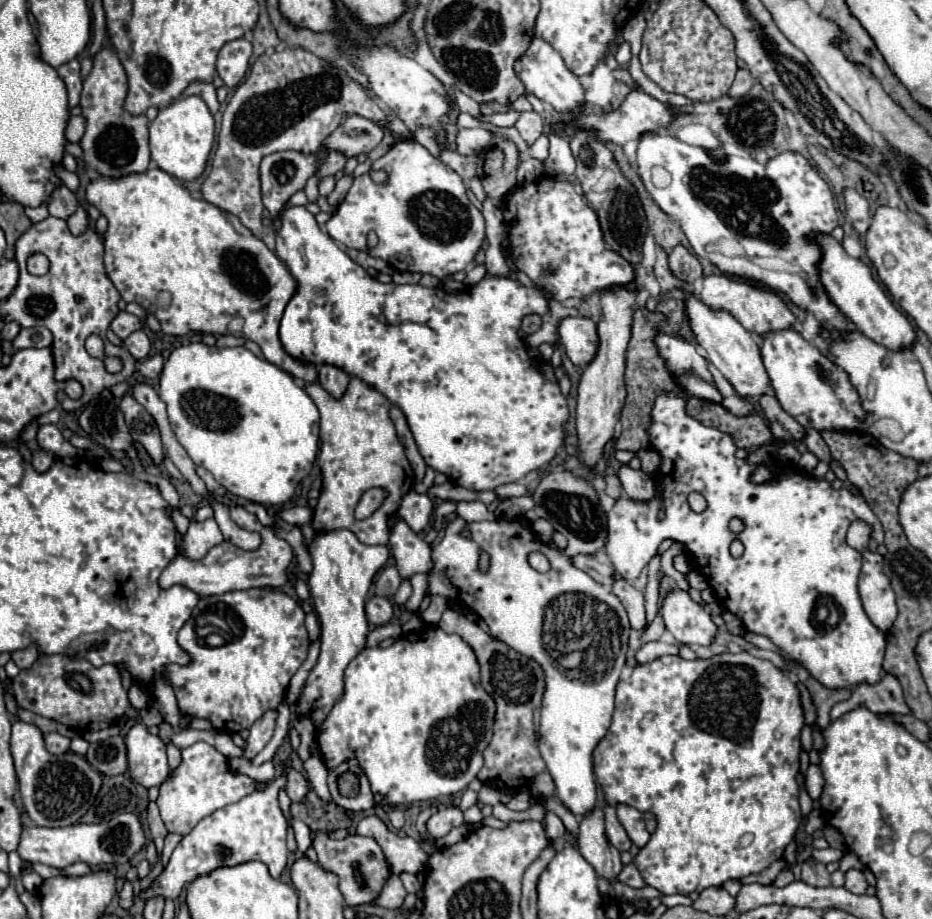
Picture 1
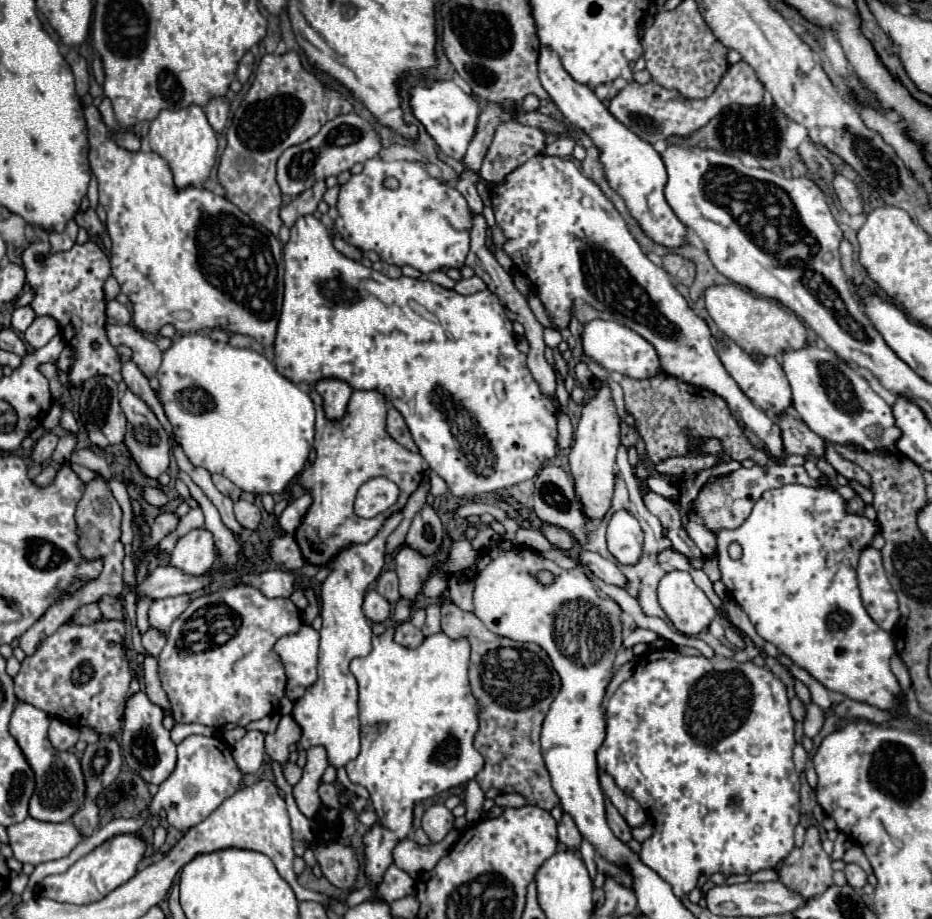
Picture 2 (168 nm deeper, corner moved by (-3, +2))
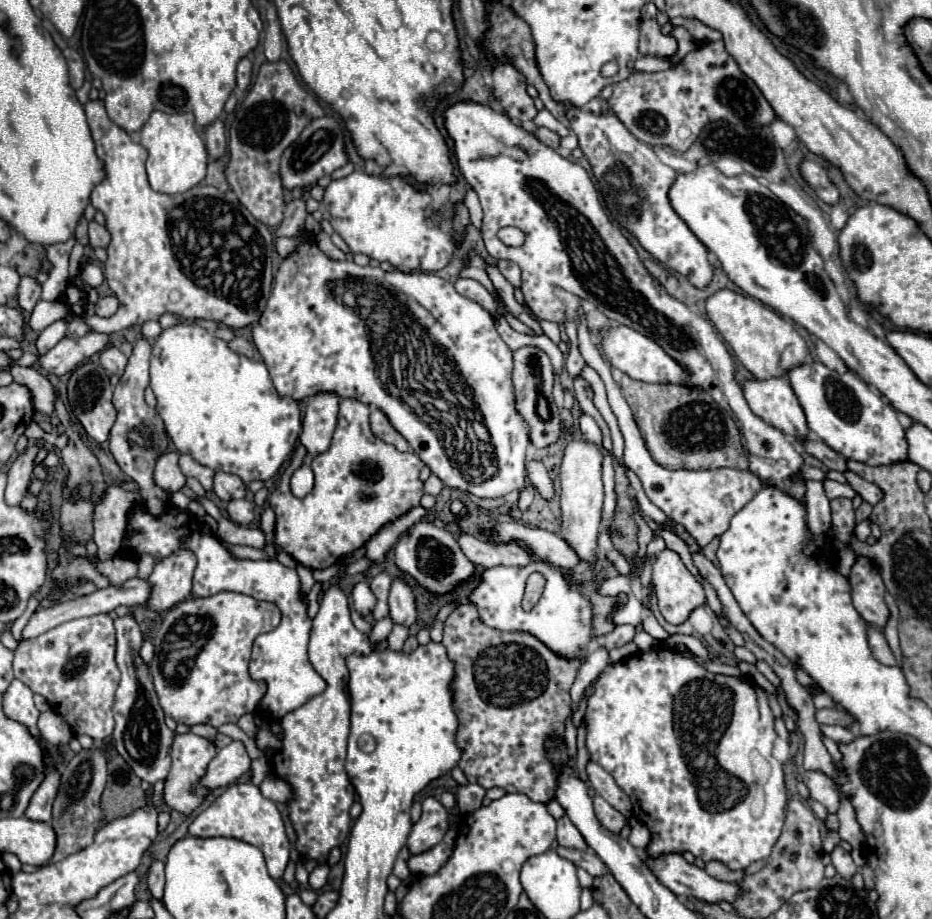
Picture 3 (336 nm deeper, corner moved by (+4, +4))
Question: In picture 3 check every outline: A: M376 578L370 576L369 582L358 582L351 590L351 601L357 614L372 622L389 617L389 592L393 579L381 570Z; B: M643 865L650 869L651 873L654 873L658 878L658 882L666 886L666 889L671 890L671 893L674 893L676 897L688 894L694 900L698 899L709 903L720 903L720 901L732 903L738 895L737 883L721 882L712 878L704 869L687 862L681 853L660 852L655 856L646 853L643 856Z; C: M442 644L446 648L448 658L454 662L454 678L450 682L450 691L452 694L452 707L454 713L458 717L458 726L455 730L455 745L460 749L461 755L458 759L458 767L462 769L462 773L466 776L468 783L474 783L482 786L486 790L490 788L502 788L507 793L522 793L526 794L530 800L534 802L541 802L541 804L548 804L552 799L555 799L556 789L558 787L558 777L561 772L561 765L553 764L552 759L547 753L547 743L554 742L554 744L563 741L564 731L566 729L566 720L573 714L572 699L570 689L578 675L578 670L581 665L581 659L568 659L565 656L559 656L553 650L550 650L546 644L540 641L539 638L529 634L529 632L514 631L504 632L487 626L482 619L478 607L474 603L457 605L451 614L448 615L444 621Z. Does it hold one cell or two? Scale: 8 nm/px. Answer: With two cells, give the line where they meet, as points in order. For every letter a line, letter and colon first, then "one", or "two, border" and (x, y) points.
A: two, border (368, 582), (375, 598), (375, 605), (370, 614), (371, 617)
B: one
C: one

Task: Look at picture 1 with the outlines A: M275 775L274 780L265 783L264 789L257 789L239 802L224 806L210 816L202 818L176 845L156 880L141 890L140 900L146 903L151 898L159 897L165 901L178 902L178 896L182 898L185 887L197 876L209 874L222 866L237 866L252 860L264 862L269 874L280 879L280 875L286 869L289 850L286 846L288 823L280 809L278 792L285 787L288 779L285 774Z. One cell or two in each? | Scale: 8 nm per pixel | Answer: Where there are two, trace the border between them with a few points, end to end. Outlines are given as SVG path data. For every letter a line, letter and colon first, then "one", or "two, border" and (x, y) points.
A: one

